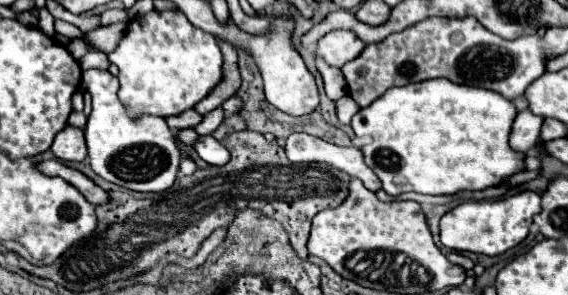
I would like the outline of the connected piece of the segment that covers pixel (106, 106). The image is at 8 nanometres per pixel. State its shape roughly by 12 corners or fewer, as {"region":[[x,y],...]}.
{"region":[[108,70],[82,72],[92,170],[168,190],[182,154],[160,116],[130,118]]}

